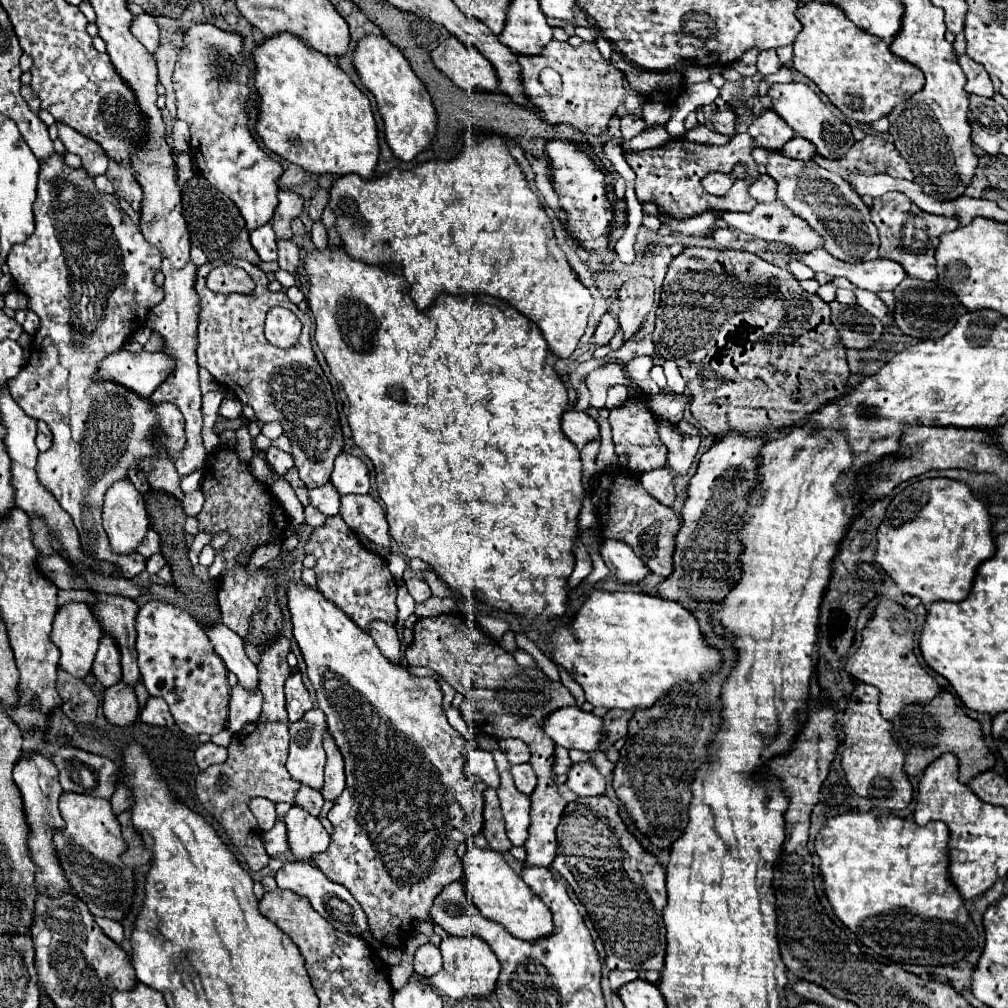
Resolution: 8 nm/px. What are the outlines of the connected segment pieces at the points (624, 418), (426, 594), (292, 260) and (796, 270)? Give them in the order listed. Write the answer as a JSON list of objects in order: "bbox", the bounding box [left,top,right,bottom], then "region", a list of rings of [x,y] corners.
[{"bbox":[609,397,667,473],"region":[[[633,397],[627,399],[621,407],[615,407],[609,411],[609,423],[613,429],[613,443],[615,443],[615,453],[617,455],[625,455],[627,461],[627,469],[631,473],[645,473],[645,471],[655,471],[665,467],[667,463],[667,447],[663,445],[661,437],[659,437],[659,421],[655,419],[655,415],[651,413],[651,409],[647,407],[645,397]]]},{"bbox":[405,579,431,603],"region":[[[409,579],[409,581],[405,581],[405,585],[407,585],[411,597],[417,603],[425,603],[431,597],[431,589],[429,589],[429,585],[423,579]]]},{"bbox":[277,239,301,275],"region":[[[281,239],[277,241],[277,245],[279,245],[279,259],[277,259],[279,267],[289,271],[291,275],[295,275],[299,271],[299,265],[301,265],[297,245],[293,241],[281,241]]]},{"bbox":[789,259,815,281],"region":[[[795,259],[789,261],[789,271],[791,271],[799,281],[803,281],[803,279],[813,279],[813,277],[815,277],[815,273],[813,273],[809,267],[801,265],[801,263],[795,261]]]}]

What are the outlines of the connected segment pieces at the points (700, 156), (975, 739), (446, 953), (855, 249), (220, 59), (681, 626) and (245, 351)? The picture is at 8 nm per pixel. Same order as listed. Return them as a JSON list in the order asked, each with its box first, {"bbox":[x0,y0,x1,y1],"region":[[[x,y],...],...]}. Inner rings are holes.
[{"bbox":[623,135,759,217],"region":[[[735,135],[731,141],[723,147],[717,145],[697,145],[685,139],[671,139],[661,147],[645,149],[645,151],[627,151],[623,157],[629,163],[629,167],[635,171],[635,193],[641,205],[655,203],[661,211],[681,217],[693,217],[701,215],[705,211],[751,211],[757,201],[749,195],[751,183],[759,179],[759,169],[753,159],[755,145],[751,143],[749,135]],[[747,139],[747,141],[745,141]],[[735,163],[749,163],[749,175],[745,179],[737,179],[727,195],[711,195],[703,189],[701,181],[707,173],[725,173],[729,175]]]},{"bbox":[893,691,995,783],"region":[[[939,691],[931,703],[907,705],[893,719],[893,739],[905,751],[905,773],[921,775],[943,753],[955,753],[959,757],[959,781],[969,783],[975,775],[993,769],[995,755],[989,751],[981,723],[963,713],[957,699],[949,691]]]},{"bbox":[431,937,501,999],"region":[[[447,937],[439,945],[443,953],[443,969],[431,977],[435,989],[445,993],[451,999],[467,999],[467,997],[487,997],[495,989],[495,981],[501,973],[501,963],[491,947],[479,937]]]},{"bbox":[767,153,879,261],"region":[[[781,153],[771,155],[771,159],[767,163],[767,175],[771,175],[777,181],[777,197],[795,215],[807,219],[807,223],[811,223],[811,227],[815,227],[815,231],[819,231],[819,235],[823,235],[823,239],[827,239],[825,251],[829,251],[833,257],[837,257],[841,261],[859,261],[859,259],[875,259],[877,257],[879,237],[877,237],[877,227],[871,221],[869,207],[861,201],[859,195],[855,195],[851,185],[841,175],[823,169],[815,161],[795,161]]]},{"bbox":[173,23,283,231],"region":[[[191,23],[183,33],[183,43],[173,73],[173,87],[177,117],[191,129],[189,143],[193,161],[199,173],[239,207],[247,229],[253,231],[271,221],[277,209],[283,167],[257,145],[249,129],[247,101],[251,95],[253,69],[243,55],[243,35],[223,31],[211,23]],[[215,63],[223,63],[223,77]]]},{"bbox":[547,591,723,709],"region":[[[591,591],[575,615],[573,627],[559,627],[551,635],[547,649],[553,661],[565,667],[583,687],[587,701],[605,709],[651,709],[671,687],[681,683],[703,685],[705,677],[717,673],[723,665],[723,651],[703,637],[699,621],[689,609],[653,593],[633,591]]]},{"bbox":[195,259,343,489],"region":[[[237,259],[235,265],[245,269],[249,277],[255,281],[255,289],[249,295],[243,293],[213,293],[207,289],[205,279],[213,267],[223,265],[223,261],[209,261],[199,267],[195,291],[199,295],[201,311],[199,311],[199,347],[197,359],[199,365],[205,367],[219,383],[227,385],[235,391],[237,399],[251,405],[255,417],[261,423],[279,421],[285,429],[285,435],[293,443],[293,459],[299,469],[301,481],[313,489],[325,485],[333,471],[333,461],[343,449],[343,433],[337,415],[337,403],[333,397],[333,389],[329,379],[325,377],[311,345],[311,317],[295,303],[289,301],[285,291],[273,293],[269,289],[269,279],[263,269],[251,265],[249,261]],[[271,307],[285,307],[293,311],[301,323],[303,333],[299,343],[289,349],[273,347],[263,333],[265,315]]]}]

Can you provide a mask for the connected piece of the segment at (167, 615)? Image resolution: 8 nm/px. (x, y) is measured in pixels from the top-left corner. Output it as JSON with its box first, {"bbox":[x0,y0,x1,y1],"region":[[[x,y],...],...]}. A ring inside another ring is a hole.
{"bbox":[135,601,229,735],"region":[[[163,601],[145,603],[135,621],[139,671],[149,695],[163,697],[177,727],[187,735],[215,735],[227,727],[229,693],[227,667],[211,647],[207,635],[193,617]]]}

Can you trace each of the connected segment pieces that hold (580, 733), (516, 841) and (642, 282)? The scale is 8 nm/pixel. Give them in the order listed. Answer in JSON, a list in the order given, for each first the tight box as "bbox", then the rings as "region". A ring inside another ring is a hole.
[{"bbox":[543,705,603,751],"region":[[[577,705],[561,707],[547,715],[543,721],[543,733],[565,749],[595,751],[603,735],[603,719]]]},{"bbox":[497,775,531,845],"region":[[[501,775],[501,785],[497,789],[501,809],[503,809],[503,819],[507,823],[507,835],[513,845],[523,845],[529,835],[529,809],[531,801],[527,795],[519,793],[511,775]]]},{"bbox":[619,277,653,339],"region":[[[637,277],[625,281],[619,287],[619,299],[619,325],[623,329],[625,339],[631,339],[641,329],[647,313],[653,307],[653,279]]]}]

